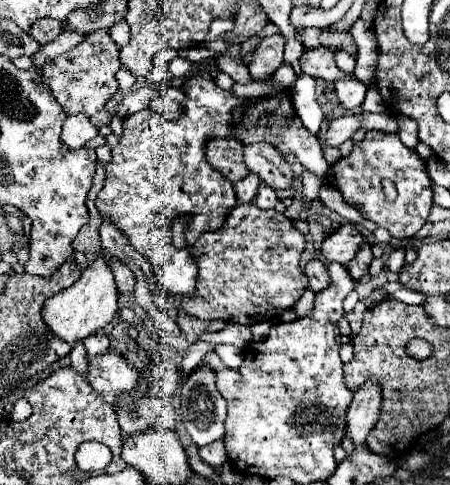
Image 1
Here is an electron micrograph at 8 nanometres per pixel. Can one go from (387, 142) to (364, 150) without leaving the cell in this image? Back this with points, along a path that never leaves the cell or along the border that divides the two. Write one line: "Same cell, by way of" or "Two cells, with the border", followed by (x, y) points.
Same cell, by way of (375, 145)

